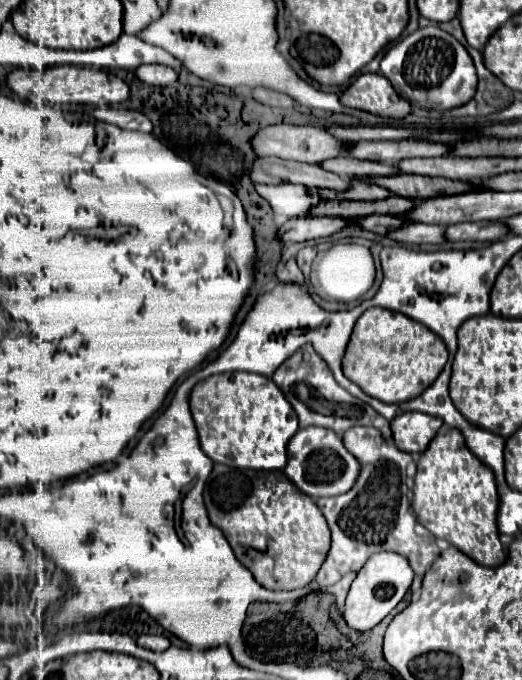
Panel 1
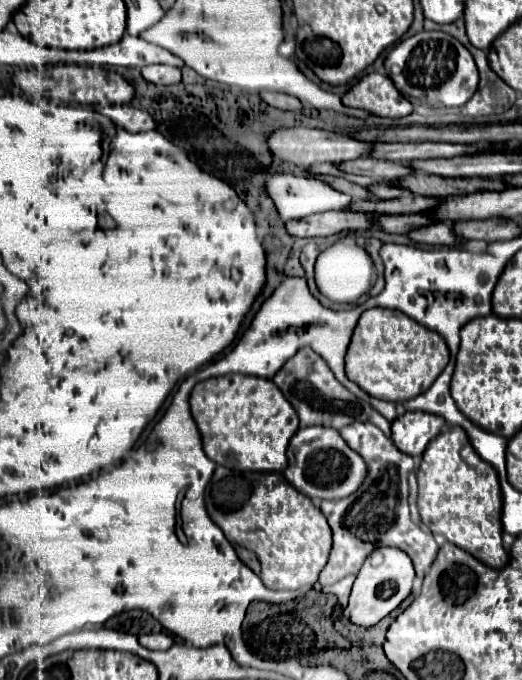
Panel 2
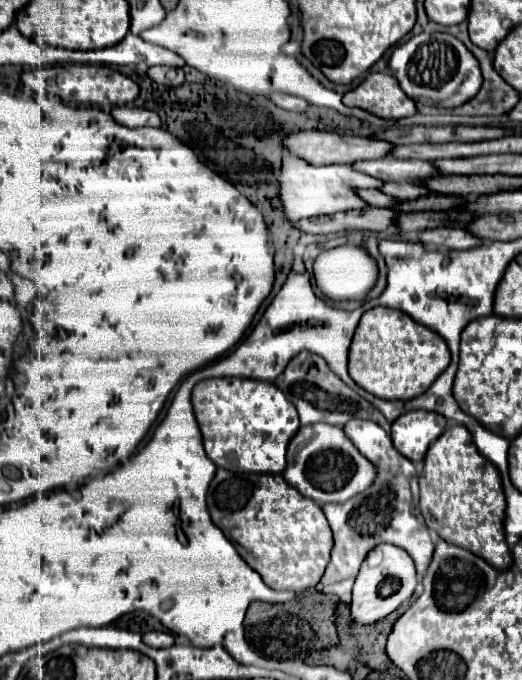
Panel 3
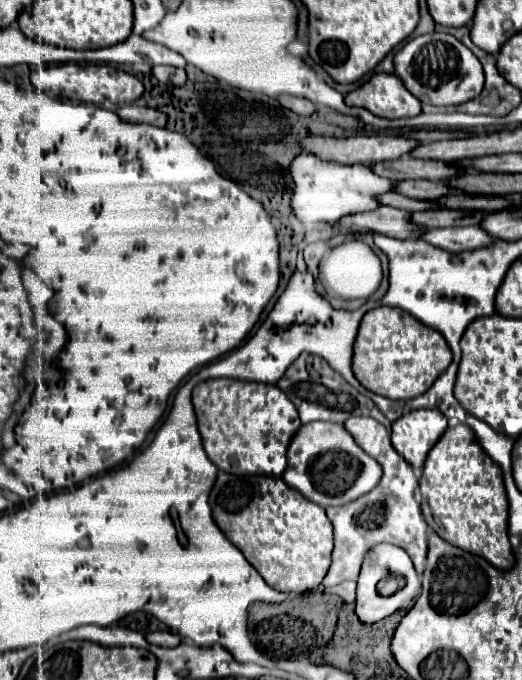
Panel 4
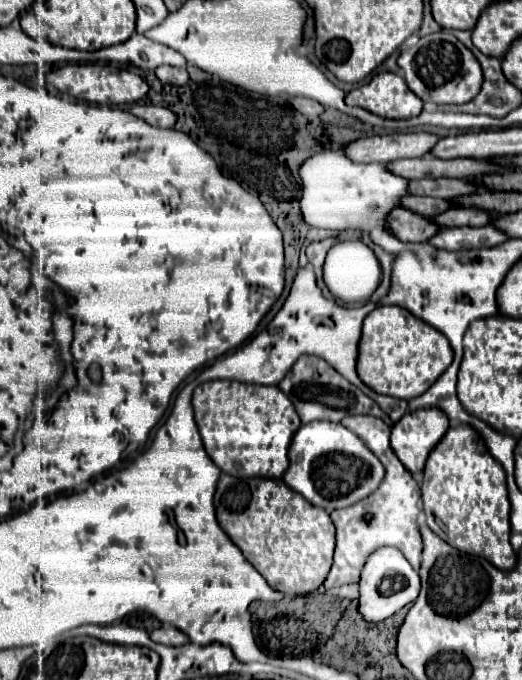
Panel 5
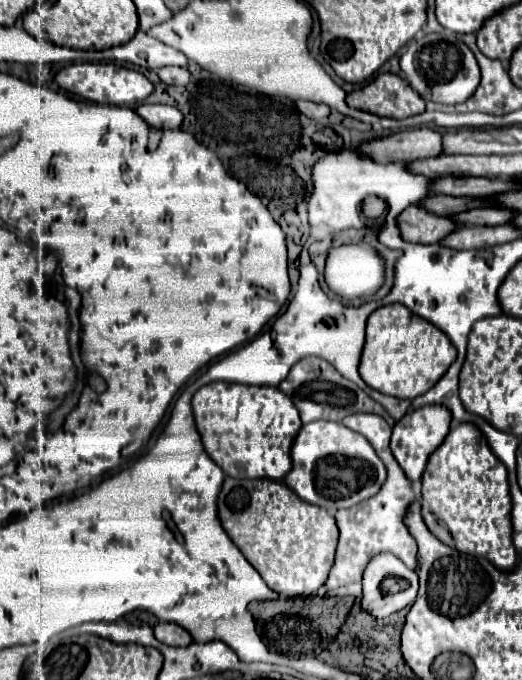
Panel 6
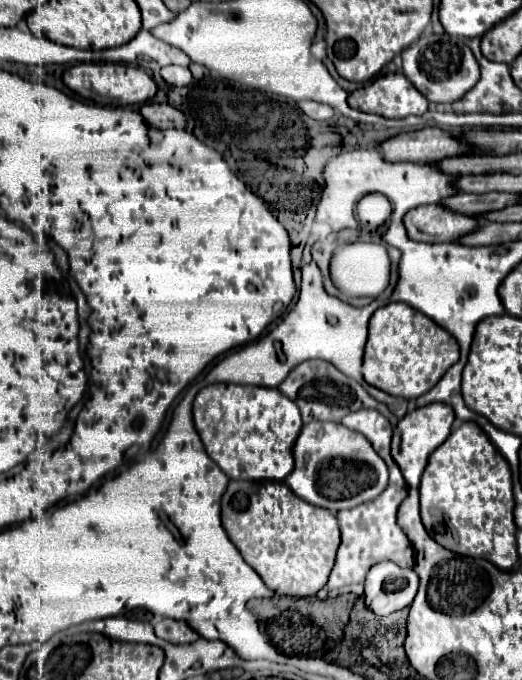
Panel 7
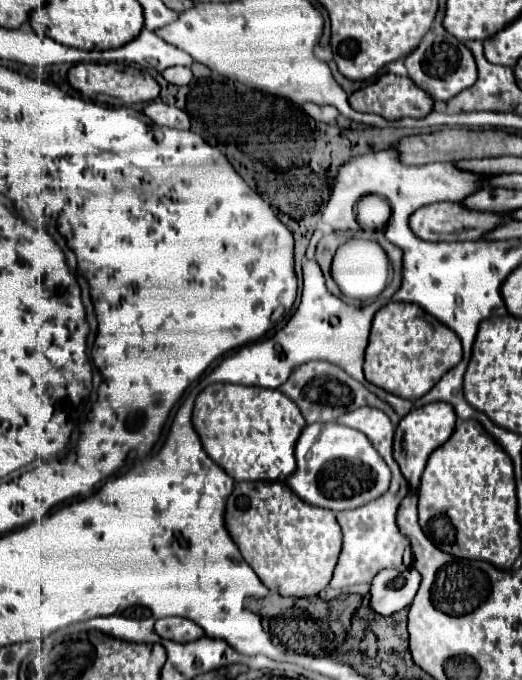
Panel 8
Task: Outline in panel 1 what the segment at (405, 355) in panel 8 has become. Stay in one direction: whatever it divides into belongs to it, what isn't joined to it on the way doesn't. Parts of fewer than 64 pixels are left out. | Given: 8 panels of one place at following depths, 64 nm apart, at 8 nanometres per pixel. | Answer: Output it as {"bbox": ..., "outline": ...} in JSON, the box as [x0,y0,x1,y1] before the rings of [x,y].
{"bbox":[342,308,446,404],"outline":[[[368,308],[354,326],[342,370],[344,376],[358,384],[368,396],[388,404],[402,404],[420,396],[438,378],[446,362],[446,344],[424,324],[394,310]]]}

